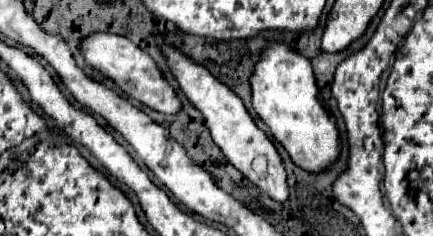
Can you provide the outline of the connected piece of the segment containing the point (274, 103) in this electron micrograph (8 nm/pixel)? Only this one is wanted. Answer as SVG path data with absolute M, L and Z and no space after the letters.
M271 43L251 75L253 107L267 123L273 137L287 149L293 163L309 173L327 171L341 155L337 121L321 103L321 93L309 59L291 51L283 43Z

